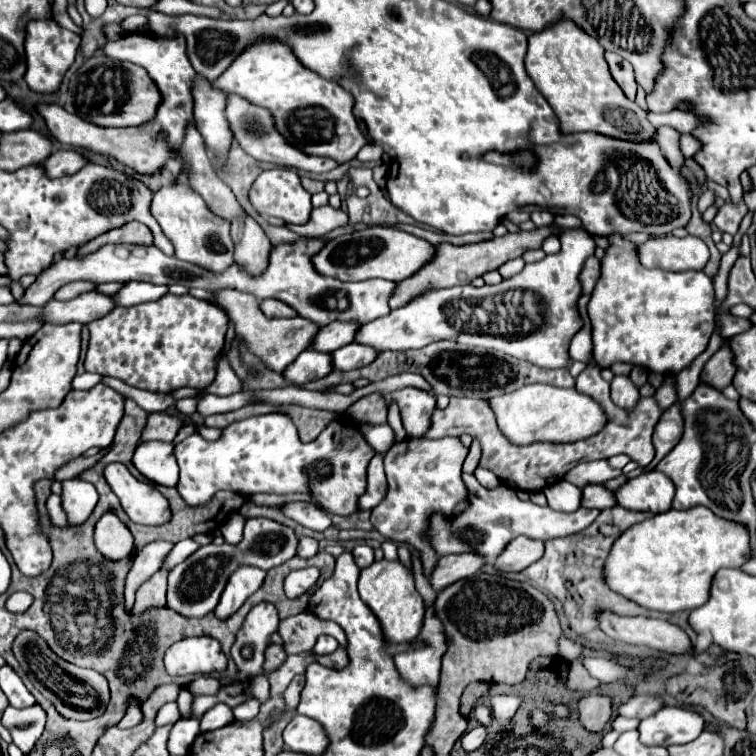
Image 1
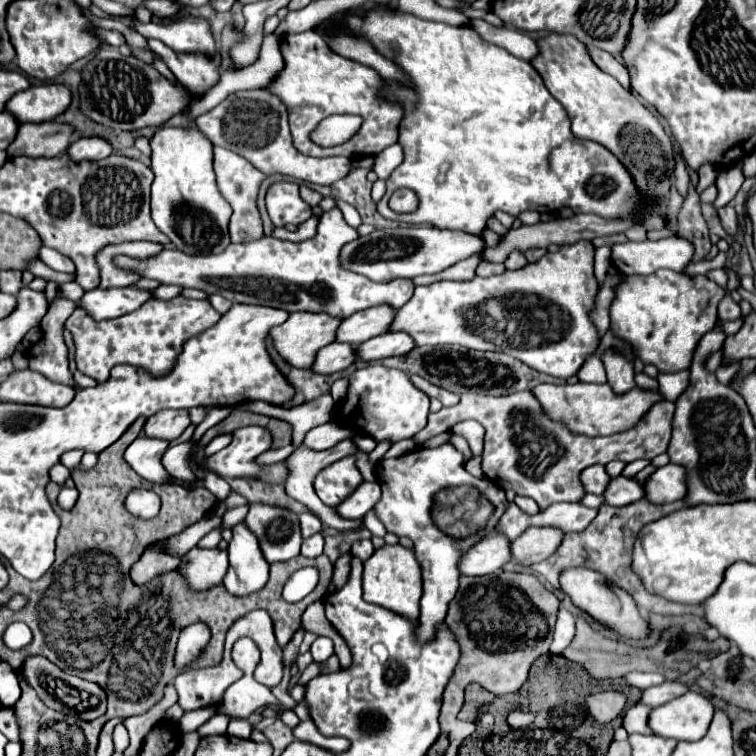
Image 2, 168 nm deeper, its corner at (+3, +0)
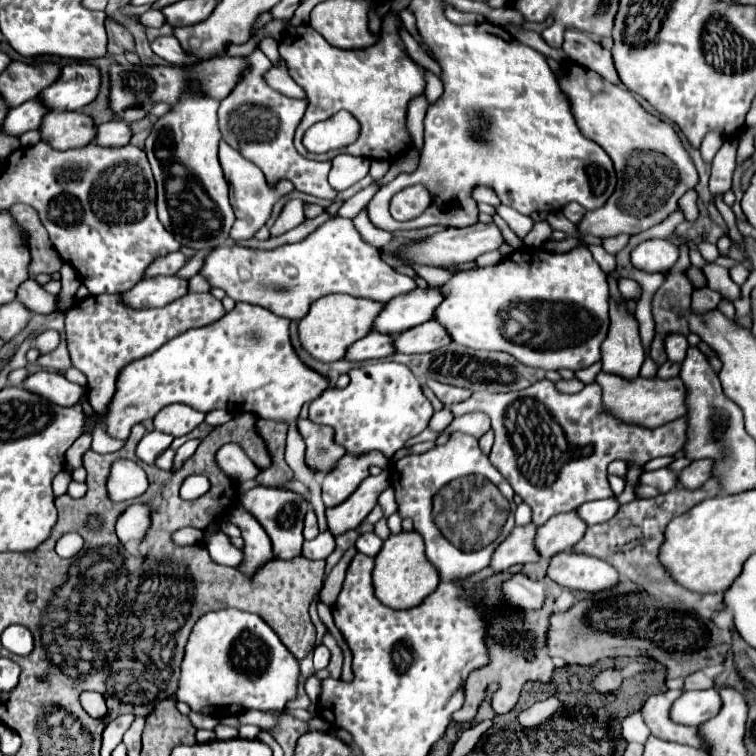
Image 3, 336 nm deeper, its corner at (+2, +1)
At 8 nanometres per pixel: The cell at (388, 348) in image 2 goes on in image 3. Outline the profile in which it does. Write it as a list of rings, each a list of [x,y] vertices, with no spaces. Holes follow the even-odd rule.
[[[435,320],[423,322],[419,326],[413,326],[393,338],[393,348],[399,354],[415,354],[415,352],[433,352],[435,348],[441,348],[443,344],[449,344],[451,338]]]

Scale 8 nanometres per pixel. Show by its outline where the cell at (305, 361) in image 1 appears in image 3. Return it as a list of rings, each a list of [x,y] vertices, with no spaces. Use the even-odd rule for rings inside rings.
[[[369,332],[365,338],[357,340],[355,344],[347,346],[343,360],[349,362],[361,362],[361,360],[373,360],[373,358],[383,358],[389,356],[391,352],[391,336]]]

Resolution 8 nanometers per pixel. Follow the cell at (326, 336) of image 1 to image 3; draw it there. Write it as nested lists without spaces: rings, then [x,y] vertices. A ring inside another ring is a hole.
[[[417,288],[417,292],[395,296],[383,304],[383,310],[373,320],[373,332],[395,336],[405,328],[423,324],[431,320],[435,306],[439,306],[439,300],[443,300],[439,288]]]

